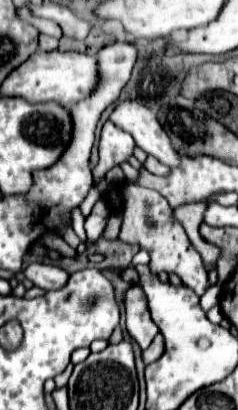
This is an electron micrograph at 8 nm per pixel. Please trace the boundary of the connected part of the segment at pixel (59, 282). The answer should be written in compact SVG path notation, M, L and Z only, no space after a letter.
M32 262L26 270L24 276L38 288L44 290L56 290L64 286L64 280L68 280L68 274L52 264L40 264L40 262Z

